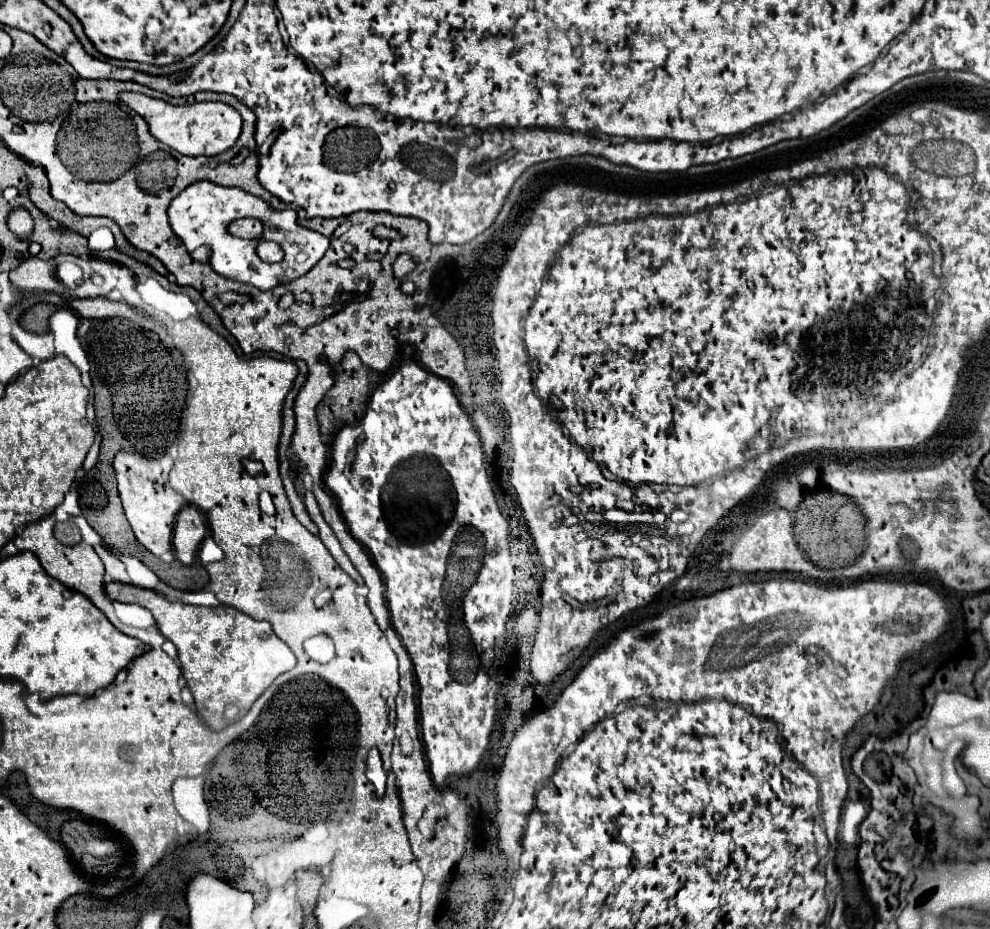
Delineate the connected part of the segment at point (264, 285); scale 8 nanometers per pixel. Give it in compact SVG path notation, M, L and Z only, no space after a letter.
M207 180L197 181L189 187L185 187L173 199L173 203L167 209L169 225L175 231L175 235L183 241L183 245L187 247L189 253L193 249L197 249L199 245L209 245L213 249L209 263L211 263L213 271L223 275L225 279L247 283L261 291L269 291L283 283L293 281L291 277L295 277L299 273L305 275L327 253L327 251L287 251L285 259L283 259L283 249L277 243L261 243L259 247L255 247L253 235L257 237L261 233L261 223L257 223L257 219L237 219L235 223L231 223L231 227L229 227L231 235L241 237L241 239L231 237L227 233L227 211L217 211L217 201L211 199L211 187L205 187L205 181Z

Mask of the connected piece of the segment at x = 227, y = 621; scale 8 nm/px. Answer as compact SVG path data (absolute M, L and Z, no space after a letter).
M119 581L105 583L105 593L113 601L139 603L153 613L159 631L179 651L181 671L195 697L197 713L203 717L207 727L215 731L239 721L275 677L291 671L297 663L297 657L273 633L271 623L251 619L233 607L185 605L181 601L171 601L157 591Z

